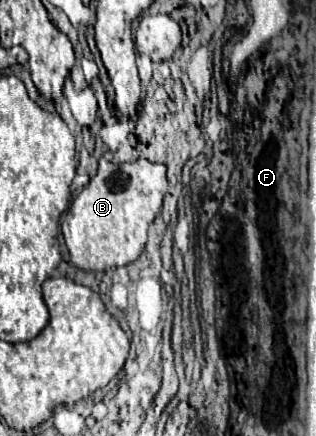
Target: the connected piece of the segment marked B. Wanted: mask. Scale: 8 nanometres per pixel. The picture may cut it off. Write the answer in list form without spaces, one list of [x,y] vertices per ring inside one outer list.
[[[103,157],[99,159],[99,171],[75,197],[67,215],[61,220],[61,232],[64,240],[67,239],[65,244],[73,265],[87,271],[105,271],[107,267],[111,269],[119,265],[123,249],[125,263],[135,261],[143,253],[149,225],[161,211],[161,203],[167,193],[165,171],[167,167],[163,163],[151,163],[147,159],[121,165],[115,165]]]

